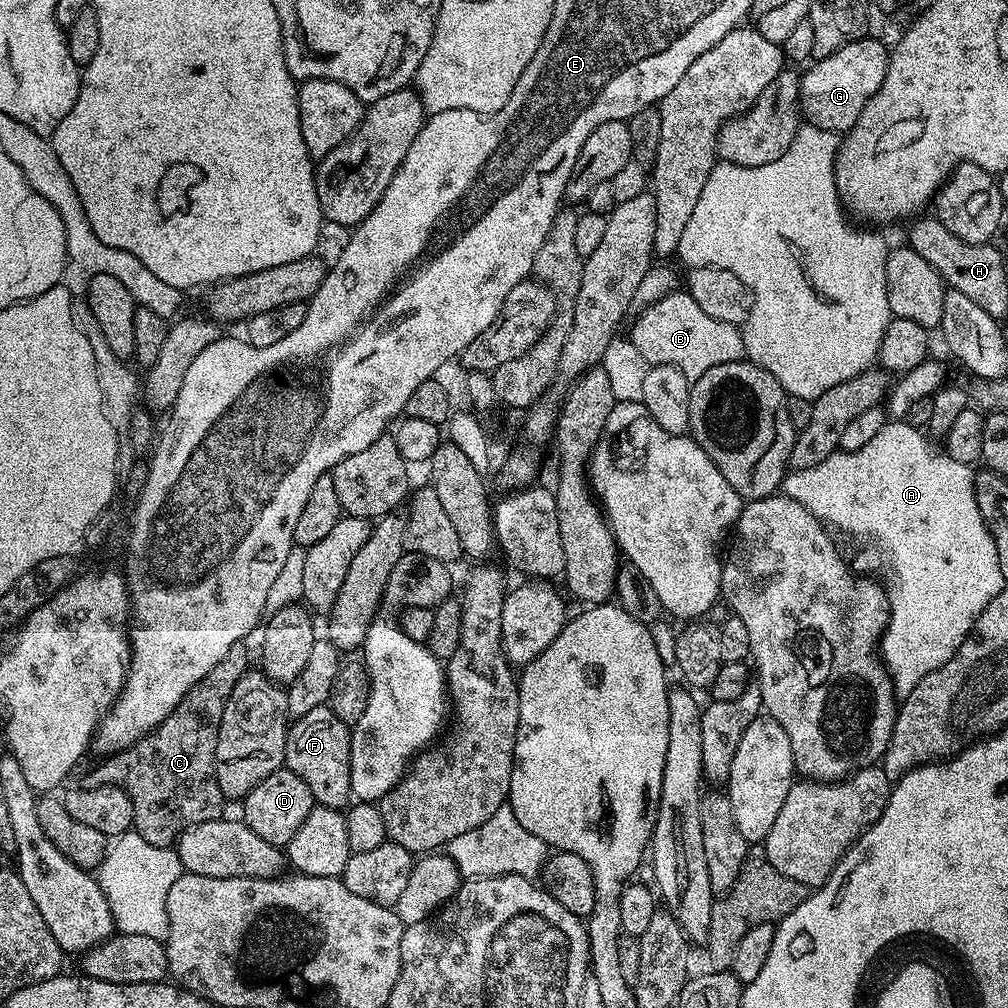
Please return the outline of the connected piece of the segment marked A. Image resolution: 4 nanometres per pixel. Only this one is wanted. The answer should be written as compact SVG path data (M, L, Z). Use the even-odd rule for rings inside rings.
M907 422L885 423L884 428L878 430L878 434L874 434L874 438L870 438L870 442L866 442L866 446L853 452L837 450L830 458L818 462L818 466L789 471L785 475L782 485L783 495L789 496L790 499L802 506L806 506L806 510L810 510L810 514L817 516L821 524L832 530L837 528L838 531L845 532L846 535L860 540L864 549L857 554L855 567L857 569L860 567L864 571L861 573L876 574L872 572L881 572L884 575L882 583L884 591L888 594L889 614L888 624L884 627L884 635L880 638L878 652L882 657L884 667L888 670L888 675L892 677L893 688L900 694L907 694L910 690L914 690L914 686L918 686L918 682L922 682L922 678L926 678L926 674L938 670L956 653L958 646L962 646L962 642L972 631L977 618L982 614L982 610L986 610L990 601L1006 587L1006 582L1002 578L1002 566L998 566L998 550L994 546L994 538L978 510L973 465L963 464L950 458L943 451L935 452L934 449L928 448L929 437L927 435L924 437L924 435L925 433L921 429L910 426Z

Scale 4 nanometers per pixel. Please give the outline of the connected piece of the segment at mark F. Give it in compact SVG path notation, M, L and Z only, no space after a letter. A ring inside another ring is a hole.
M327 706L310 710L310 714L297 716L291 721L288 729L288 741L284 751L286 767L306 786L310 786L313 801L321 808L349 807L353 799L350 782L352 728L334 710Z

